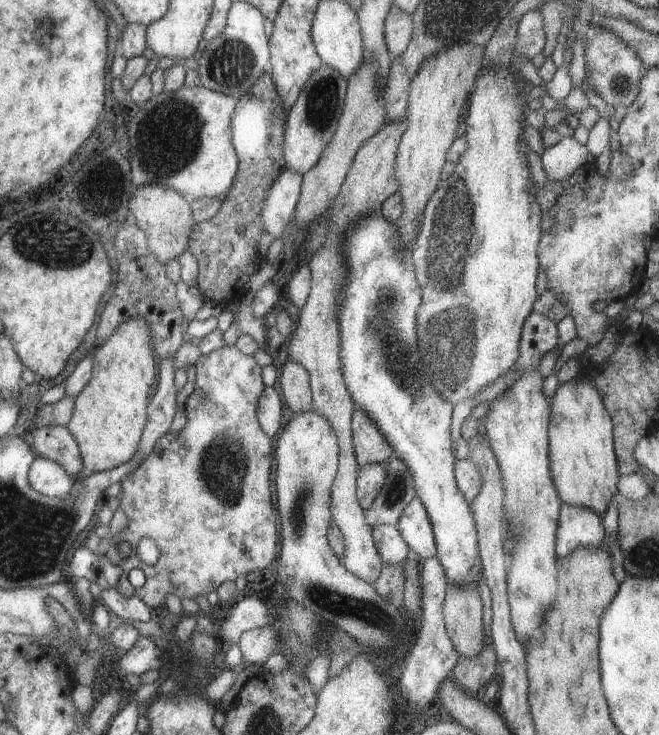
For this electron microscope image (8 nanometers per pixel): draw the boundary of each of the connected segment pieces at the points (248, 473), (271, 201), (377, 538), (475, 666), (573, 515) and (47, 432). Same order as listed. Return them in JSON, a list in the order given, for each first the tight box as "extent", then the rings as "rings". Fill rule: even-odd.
[{"extent":[105,345,280,610],"rings":[[[225,345],[222,348],[216,348],[209,354],[202,355],[195,363],[196,367],[196,383],[195,390],[186,400],[186,425],[184,428],[173,433],[168,432],[158,438],[152,452],[146,456],[146,460],[140,464],[140,467],[132,472],[128,478],[124,478],[120,482],[122,491],[120,492],[120,507],[122,512],[128,516],[128,526],[110,539],[110,547],[105,556],[121,569],[120,579],[118,580],[118,592],[126,598],[130,596],[139,597],[152,610],[159,608],[162,605],[166,606],[166,597],[169,594],[174,594],[180,600],[194,599],[198,596],[207,596],[210,592],[216,591],[219,585],[228,581],[236,581],[241,574],[248,575],[253,570],[264,570],[270,566],[273,560],[279,557],[280,548],[278,548],[278,528],[276,528],[276,514],[274,514],[274,506],[272,506],[272,490],[270,490],[270,474],[272,474],[272,438],[265,434],[258,422],[258,404],[260,396],[265,390],[265,385],[262,379],[262,367],[258,366],[258,362],[253,356],[246,356],[235,345]],[[142,538],[152,538],[158,548],[160,548],[160,558],[154,566],[144,564],[138,556],[136,556],[137,543]],[[120,542],[128,542],[131,546],[131,552],[127,557],[119,555],[118,545]],[[134,568],[140,568],[146,575],[146,583],[142,588],[134,588],[130,584],[129,574]]]},{"extent":[262,169,303,239],"rings":[[[283,169],[278,180],[273,182],[262,208],[264,232],[275,239],[284,234],[293,220],[301,194],[303,176],[298,172]]]},{"extent":[373,524,410,564],"rings":[[[380,524],[373,529],[374,543],[385,564],[401,564],[408,558],[410,546],[402,538],[397,526]]]},{"extent":[451,639,498,696],"rings":[[[484,639],[484,650],[474,658],[460,657],[451,677],[456,686],[476,696],[487,682],[492,682],[498,673],[496,652],[490,640]]]},{"extent":[556,503,605,558],"rings":[[[562,503],[556,534],[557,558],[570,556],[578,546],[598,548],[605,542],[603,516],[596,510]]]},{"extent":[28,424,84,478],"rings":[[[52,424],[32,428],[28,438],[37,456],[56,462],[72,478],[84,471],[80,448],[66,426]]]}]

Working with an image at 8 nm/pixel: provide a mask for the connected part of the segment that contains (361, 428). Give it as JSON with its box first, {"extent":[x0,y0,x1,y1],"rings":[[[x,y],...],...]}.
{"extent":[352,410,395,466],"rings":[[[355,410],[352,416],[352,433],[358,466],[388,462],[395,456],[386,436],[378,432],[376,424],[368,418],[364,410]]]}

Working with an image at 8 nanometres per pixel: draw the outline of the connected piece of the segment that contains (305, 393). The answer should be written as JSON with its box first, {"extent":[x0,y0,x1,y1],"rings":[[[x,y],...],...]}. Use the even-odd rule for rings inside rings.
{"extent":[280,359,314,414],"rings":[[[288,359],[280,374],[280,386],[282,396],[294,414],[314,409],[310,376],[302,364]]]}

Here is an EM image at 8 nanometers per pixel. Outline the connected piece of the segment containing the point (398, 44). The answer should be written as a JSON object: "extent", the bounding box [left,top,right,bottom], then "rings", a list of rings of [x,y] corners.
{"extent":[384,5,413,57],"rings":[[[395,5],[384,22],[384,37],[390,55],[400,57],[410,44],[413,36],[413,18]]]}

